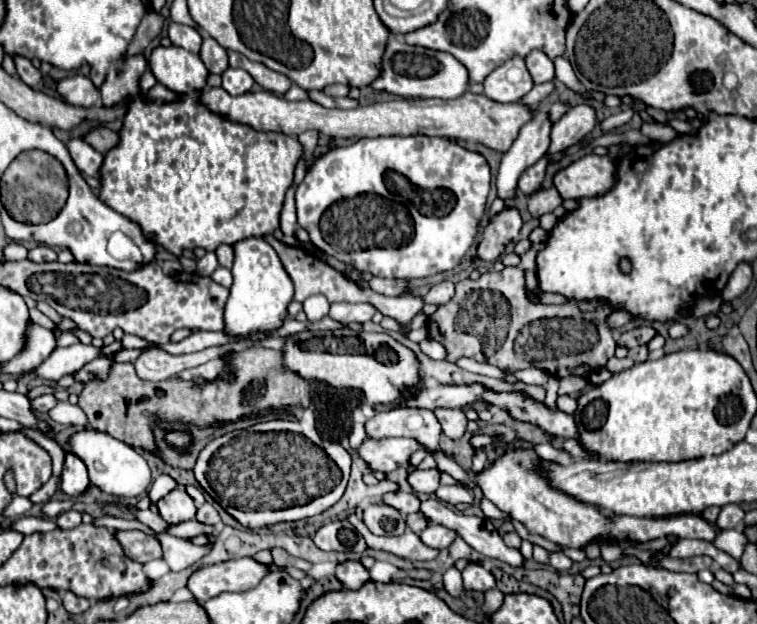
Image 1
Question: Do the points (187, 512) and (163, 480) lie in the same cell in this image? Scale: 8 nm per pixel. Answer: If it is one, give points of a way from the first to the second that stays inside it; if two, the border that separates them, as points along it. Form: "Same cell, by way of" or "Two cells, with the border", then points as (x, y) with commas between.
Two cells, with the border (157, 503), (158, 500), (166, 496), (168, 492), (172, 492), (172, 490), (175, 490), (180, 486)

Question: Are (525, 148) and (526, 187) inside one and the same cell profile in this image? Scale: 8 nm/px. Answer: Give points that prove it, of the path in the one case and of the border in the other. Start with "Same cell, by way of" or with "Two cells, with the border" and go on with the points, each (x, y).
Two cells, with the border (517, 189), (517, 183), (522, 172), (526, 168), (532, 167), (532, 164), (535, 164), (547, 154)

